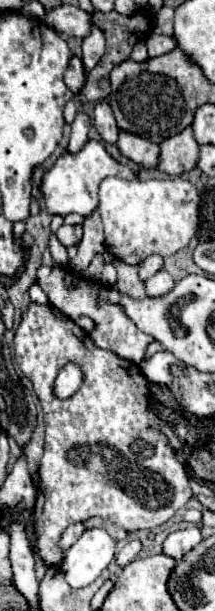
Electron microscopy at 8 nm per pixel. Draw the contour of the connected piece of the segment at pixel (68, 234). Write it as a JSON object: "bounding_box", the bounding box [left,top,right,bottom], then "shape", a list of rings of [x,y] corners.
{"bounding_box":[56,225,78,247],"shape":[[[62,225],[62,227],[56,231],[56,237],[58,237],[58,241],[60,241],[64,247],[78,245],[78,239],[76,239],[76,235],[74,235],[74,227],[72,227],[72,225]]]}

